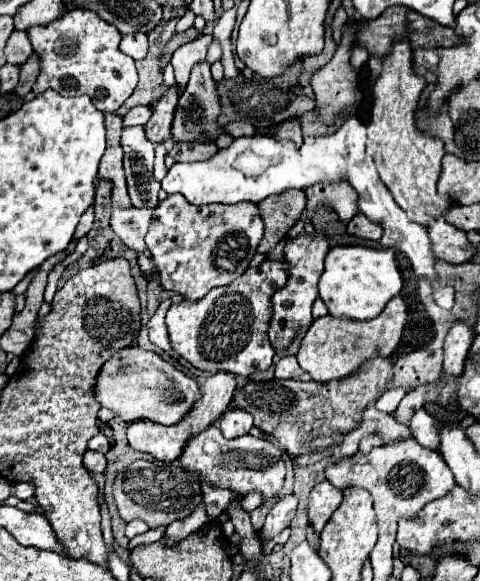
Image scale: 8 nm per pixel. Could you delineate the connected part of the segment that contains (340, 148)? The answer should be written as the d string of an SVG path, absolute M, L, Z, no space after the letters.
M347 118L343 122L343 138L339 136L341 128L329 136L319 136L315 142L305 142L301 148L295 148L289 140L275 140L273 136L243 136L235 138L235 142L223 150L219 150L213 158L205 162L177 162L169 168L169 174L163 178L161 186L167 194L179 192L187 198L187 202L195 206L203 204L237 204L237 202L261 202L267 196L281 194L289 188L309 188L317 182L333 182L339 178L347 178L349 184L359 194L359 212L365 212L373 222L383 226L383 238L379 240L383 246L399 248L415 270L417 278L427 278L433 284L433 298L441 308L451 310L455 302L455 290L451 286L439 284L435 272L435 254L431 248L431 240L427 230L421 224L409 222L407 214L397 206L393 194L381 182L377 168L371 158L365 154L367 132L365 126L355 118Z

